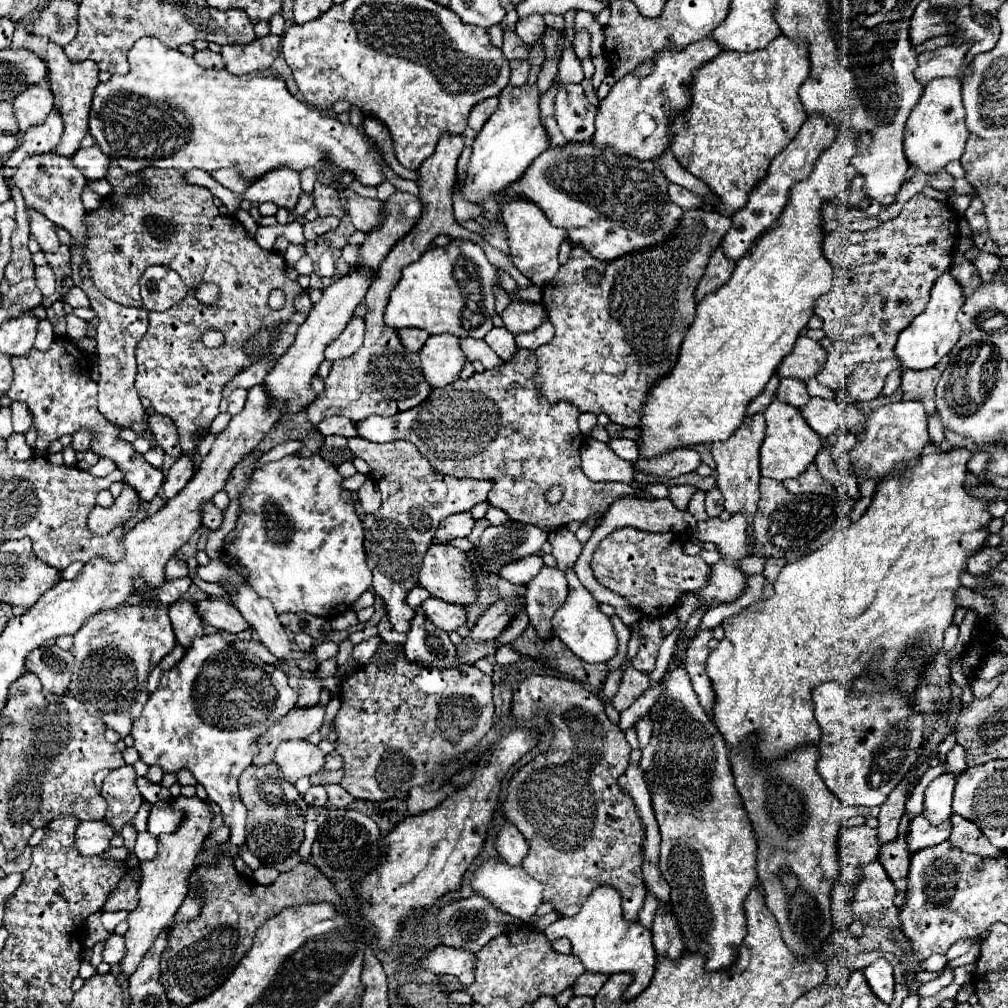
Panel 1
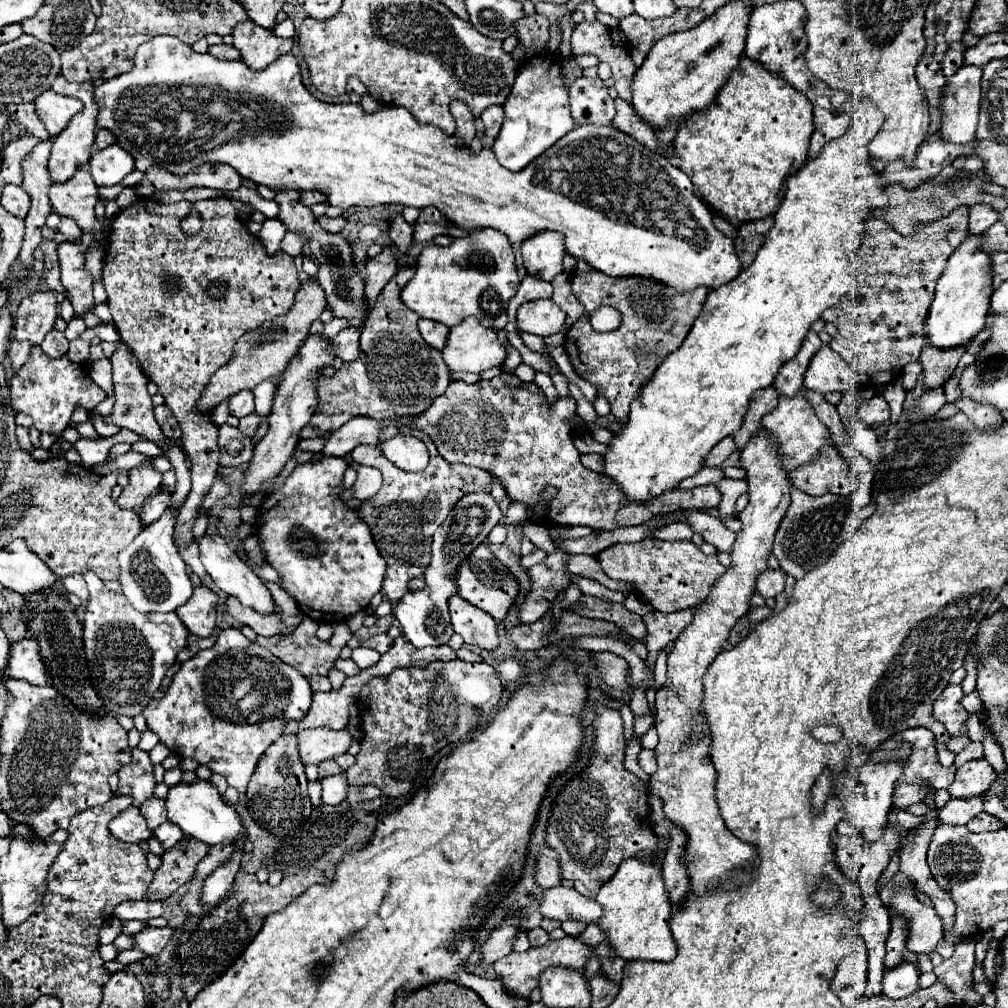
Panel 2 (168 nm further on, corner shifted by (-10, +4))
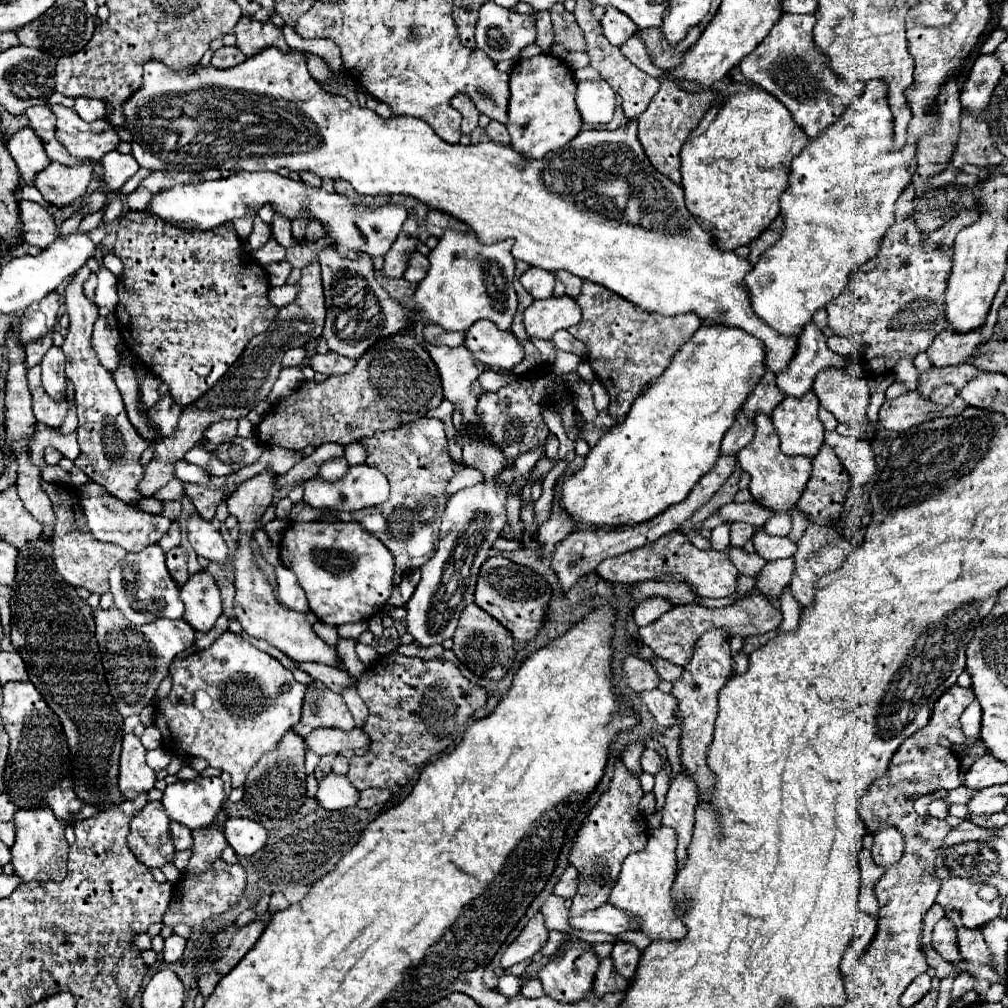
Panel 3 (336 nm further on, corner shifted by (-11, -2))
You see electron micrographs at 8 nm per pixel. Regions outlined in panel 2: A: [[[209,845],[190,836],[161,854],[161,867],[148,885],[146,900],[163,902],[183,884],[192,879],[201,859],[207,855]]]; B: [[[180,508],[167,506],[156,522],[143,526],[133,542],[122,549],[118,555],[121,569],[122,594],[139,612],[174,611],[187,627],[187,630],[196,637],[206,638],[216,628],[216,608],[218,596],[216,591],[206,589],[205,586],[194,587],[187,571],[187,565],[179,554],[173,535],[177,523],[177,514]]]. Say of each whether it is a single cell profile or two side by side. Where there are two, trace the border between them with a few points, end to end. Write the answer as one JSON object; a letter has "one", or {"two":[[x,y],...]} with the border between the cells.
{"A":"one","B":{"two":[[194,587],[192,594],[176,611]]}}

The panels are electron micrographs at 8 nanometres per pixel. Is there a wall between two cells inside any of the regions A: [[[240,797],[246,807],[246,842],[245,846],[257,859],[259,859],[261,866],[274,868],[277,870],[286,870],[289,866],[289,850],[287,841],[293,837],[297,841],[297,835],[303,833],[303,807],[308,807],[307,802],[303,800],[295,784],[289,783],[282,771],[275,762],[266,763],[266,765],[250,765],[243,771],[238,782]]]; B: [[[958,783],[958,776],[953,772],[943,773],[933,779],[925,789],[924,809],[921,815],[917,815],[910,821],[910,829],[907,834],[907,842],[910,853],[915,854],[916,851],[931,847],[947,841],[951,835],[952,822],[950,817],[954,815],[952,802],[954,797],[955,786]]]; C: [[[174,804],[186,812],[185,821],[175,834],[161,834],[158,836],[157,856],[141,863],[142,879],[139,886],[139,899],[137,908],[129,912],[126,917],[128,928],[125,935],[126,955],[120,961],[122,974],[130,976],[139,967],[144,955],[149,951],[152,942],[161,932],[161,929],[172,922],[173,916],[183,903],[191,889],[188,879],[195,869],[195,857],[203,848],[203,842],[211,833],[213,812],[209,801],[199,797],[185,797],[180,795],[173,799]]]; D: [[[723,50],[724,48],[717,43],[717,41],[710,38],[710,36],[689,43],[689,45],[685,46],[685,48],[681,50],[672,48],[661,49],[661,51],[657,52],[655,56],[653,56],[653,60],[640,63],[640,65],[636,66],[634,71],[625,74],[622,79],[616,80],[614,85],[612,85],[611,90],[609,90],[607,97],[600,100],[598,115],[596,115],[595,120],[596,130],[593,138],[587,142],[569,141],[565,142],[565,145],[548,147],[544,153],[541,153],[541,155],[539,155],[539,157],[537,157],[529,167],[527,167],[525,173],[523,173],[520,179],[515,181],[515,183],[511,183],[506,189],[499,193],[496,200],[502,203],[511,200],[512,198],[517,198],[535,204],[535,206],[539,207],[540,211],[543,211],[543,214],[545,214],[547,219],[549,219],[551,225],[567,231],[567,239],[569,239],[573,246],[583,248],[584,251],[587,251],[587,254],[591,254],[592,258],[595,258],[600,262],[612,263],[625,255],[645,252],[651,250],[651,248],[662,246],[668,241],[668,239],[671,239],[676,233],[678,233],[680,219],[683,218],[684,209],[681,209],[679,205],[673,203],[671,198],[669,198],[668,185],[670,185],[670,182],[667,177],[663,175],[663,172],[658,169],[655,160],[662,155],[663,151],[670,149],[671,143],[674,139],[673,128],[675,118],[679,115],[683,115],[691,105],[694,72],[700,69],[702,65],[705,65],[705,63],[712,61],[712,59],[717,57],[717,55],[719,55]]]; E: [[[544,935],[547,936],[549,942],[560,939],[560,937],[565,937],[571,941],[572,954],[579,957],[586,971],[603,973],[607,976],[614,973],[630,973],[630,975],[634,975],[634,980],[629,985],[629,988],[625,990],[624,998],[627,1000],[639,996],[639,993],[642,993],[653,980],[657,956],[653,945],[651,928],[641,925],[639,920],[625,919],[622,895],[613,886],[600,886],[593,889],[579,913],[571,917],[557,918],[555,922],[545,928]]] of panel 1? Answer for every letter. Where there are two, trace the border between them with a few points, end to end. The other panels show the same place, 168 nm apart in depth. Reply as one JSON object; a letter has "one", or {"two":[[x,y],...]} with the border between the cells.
{"A":"one","B":{"two":[[921,814],[933,823],[949,818]]},"C":"one","D":{"two":[[590,140],[599,147],[609,146],[616,153],[654,161]]},"E":"one"}

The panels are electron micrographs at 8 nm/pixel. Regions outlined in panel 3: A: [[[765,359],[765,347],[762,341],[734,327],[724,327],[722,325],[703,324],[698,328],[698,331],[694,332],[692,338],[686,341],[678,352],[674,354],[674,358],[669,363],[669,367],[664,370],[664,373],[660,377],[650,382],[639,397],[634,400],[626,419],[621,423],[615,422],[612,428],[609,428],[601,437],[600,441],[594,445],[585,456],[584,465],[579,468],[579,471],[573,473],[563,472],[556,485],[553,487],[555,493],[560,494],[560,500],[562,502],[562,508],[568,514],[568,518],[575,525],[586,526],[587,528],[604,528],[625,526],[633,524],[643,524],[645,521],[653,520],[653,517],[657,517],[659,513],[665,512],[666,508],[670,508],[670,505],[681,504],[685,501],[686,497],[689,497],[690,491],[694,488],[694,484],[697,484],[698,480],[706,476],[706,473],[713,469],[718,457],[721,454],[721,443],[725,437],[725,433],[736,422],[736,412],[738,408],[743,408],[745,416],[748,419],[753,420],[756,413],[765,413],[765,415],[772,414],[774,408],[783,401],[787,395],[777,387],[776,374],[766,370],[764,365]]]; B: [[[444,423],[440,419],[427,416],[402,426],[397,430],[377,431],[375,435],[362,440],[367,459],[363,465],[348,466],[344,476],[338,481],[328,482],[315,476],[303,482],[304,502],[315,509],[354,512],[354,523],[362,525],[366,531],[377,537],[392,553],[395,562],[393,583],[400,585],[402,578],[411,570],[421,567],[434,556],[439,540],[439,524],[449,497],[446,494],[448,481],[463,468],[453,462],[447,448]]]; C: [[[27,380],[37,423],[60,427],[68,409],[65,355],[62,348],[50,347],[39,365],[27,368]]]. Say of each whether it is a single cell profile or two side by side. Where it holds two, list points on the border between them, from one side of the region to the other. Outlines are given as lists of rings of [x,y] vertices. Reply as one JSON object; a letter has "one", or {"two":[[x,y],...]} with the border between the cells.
{"A":{"two":[[767,370],[749,393],[743,403],[743,407]]},"B":{"two":[[365,464],[374,466],[385,477],[389,484],[388,497],[380,504],[354,512]]},"C":{"two":[[39,364],[40,384],[43,390],[56,401],[65,400]]}}

